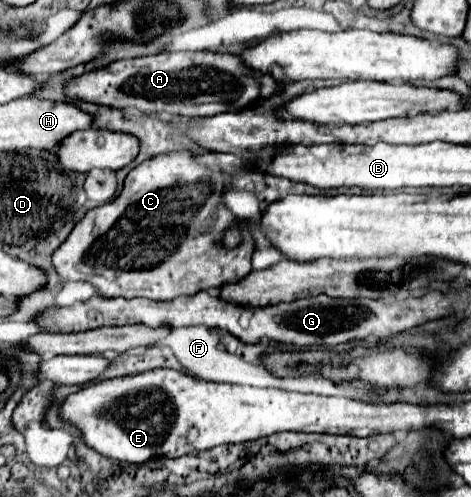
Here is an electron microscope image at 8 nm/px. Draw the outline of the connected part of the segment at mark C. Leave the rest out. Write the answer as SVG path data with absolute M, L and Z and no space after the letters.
M176 151L156 155L134 167L114 201L90 209L82 221L74 225L66 241L52 253L52 267L60 281L90 283L100 297L146 297L152 301L172 301L180 295L196 295L198 291L240 281L252 271L252 245L240 249L216 249L212 241L236 221L236 217L222 205L222 187L226 175L220 169L196 165L190 151Z

